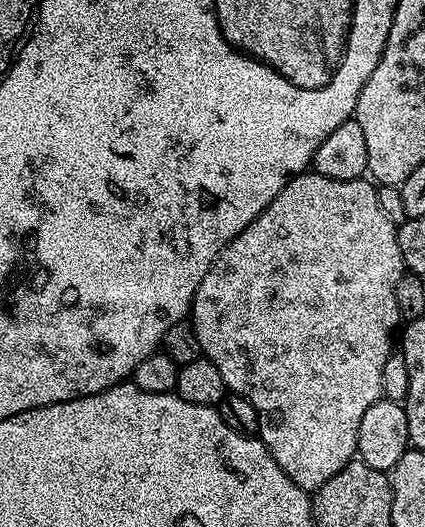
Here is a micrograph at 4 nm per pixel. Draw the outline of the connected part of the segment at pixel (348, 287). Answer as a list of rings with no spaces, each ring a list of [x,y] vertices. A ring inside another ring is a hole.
[[[305,170],[300,176],[289,180],[287,186],[279,190],[277,197],[234,240],[214,255],[211,270],[207,270],[203,282],[199,282],[191,309],[191,323],[195,338],[199,338],[202,357],[210,360],[215,370],[219,370],[226,389],[232,395],[247,398],[247,402],[255,406],[255,414],[259,418],[257,436],[267,446],[269,456],[275,458],[277,471],[282,472],[294,488],[316,490],[323,486],[323,482],[327,482],[327,478],[331,478],[331,474],[339,474],[339,470],[343,470],[343,466],[347,466],[357,456],[359,422],[363,422],[363,414],[367,414],[367,409],[382,399],[383,366],[395,351],[395,337],[402,323],[399,306],[395,302],[395,286],[399,286],[399,278],[404,272],[397,225],[379,207],[377,188],[365,178],[332,180],[312,170]]]

